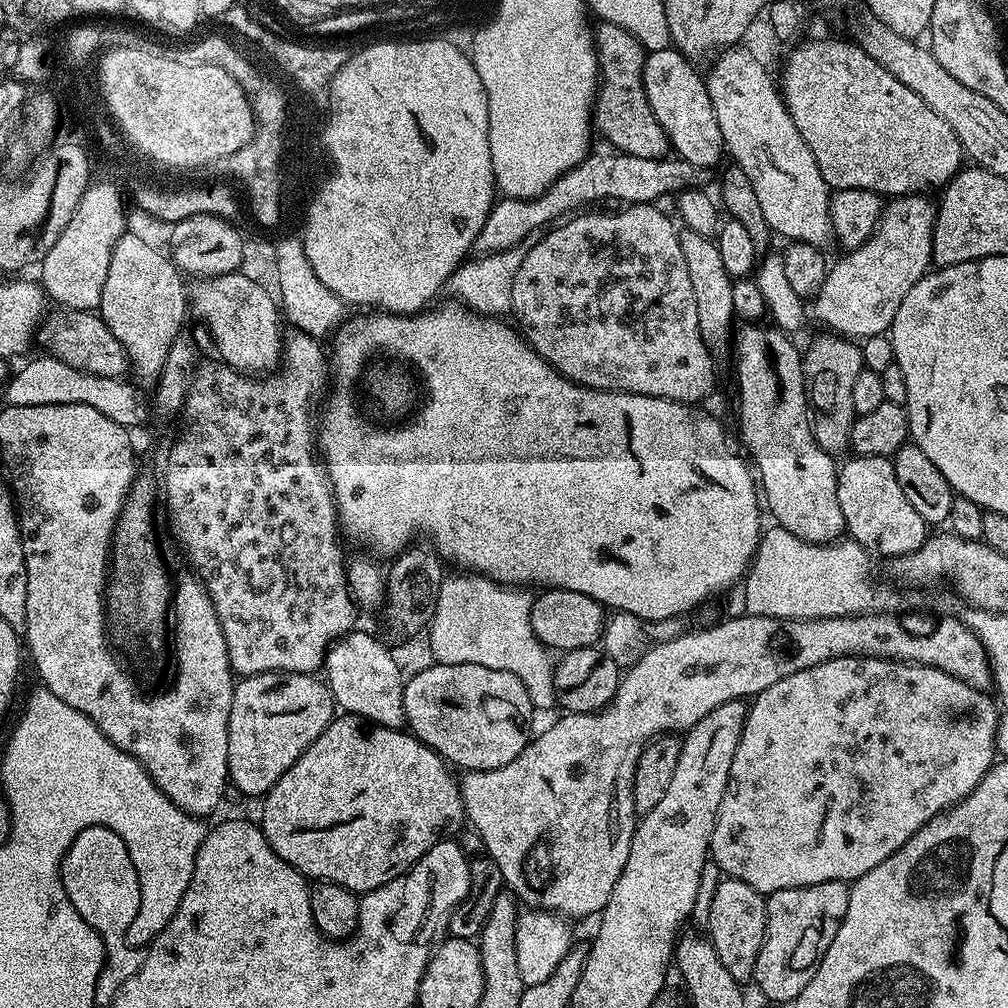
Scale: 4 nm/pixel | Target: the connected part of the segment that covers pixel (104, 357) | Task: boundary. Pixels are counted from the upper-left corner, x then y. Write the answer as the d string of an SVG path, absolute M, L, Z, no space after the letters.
M60 310L57 313L57 316L47 317L38 336L38 344L40 340L41 346L44 347L41 349L47 355L95 376L120 378L125 375L124 371L126 373L129 371L128 355L122 342L118 342L118 338L110 334L106 322L99 314L95 311L74 312L71 310Z

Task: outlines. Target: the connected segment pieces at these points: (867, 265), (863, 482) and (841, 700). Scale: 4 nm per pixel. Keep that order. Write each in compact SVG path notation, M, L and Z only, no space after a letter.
M909 194L889 199L880 213L880 225L872 237L862 247L851 249L837 264L829 267L820 295L815 297L810 308L811 315L813 312L817 322L825 324L829 333L845 338L867 338L883 336L891 329L894 314L898 314L898 306L902 306L902 298L910 294L910 286L924 277L932 264L932 231L936 225L937 205L933 201L931 204L928 198L924 194Z
M859 454L851 458L853 460L839 465L836 474L838 506L842 506L847 535L877 557L905 556L921 548L930 535L929 525L925 524L922 514L910 506L906 494L902 494L902 486L898 486L898 474L894 474L891 459Z
M839 656L838 658L830 658L818 666L810 666L806 670L798 670L798 674L790 674L786 678L782 678L782 682L774 682L774 686L770 686L758 693L751 701L752 708L750 704L750 707L747 709L744 718L744 729L740 735L738 746L734 750L734 758L730 762L728 785L722 794L722 806L718 810L718 818L714 826L710 858L717 863L725 877L746 882L748 886L754 886L754 890L758 890L761 894L771 894L778 890L786 890L787 888L809 888L815 884L834 882L835 880L845 882L857 880L859 876L866 874L866 870L874 870L874 866L878 866L878 862L886 862L886 858L890 858L890 854L897 852L910 837L918 834L918 830L922 830L922 826L926 826L926 822L933 820L940 812L947 812L959 800L970 795L974 790L974 786L978 786L978 782L982 782L984 775L992 769L993 764L997 763L996 725L998 723L998 704L993 697L992 701L988 695L987 691L970 686L966 682L962 682L958 678L938 670L934 666L913 664L902 660L883 660L881 656Z

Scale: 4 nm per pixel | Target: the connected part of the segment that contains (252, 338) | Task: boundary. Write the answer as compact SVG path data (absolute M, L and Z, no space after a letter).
M237 270L231 272L230 274L222 274L221 276L213 276L211 278L204 278L201 279L199 282L200 284L196 284L193 286L191 285L190 288L190 312L191 315L194 317L197 316L198 319L201 320L202 323L208 327L208 332L212 335L212 340L216 343L216 352L221 361L227 364L229 368L235 368L238 372L243 372L245 374L268 374L272 367L275 366L276 363L281 363L282 360L282 352L280 356L280 322L282 323L282 312L281 309L278 307L277 301L274 299L273 293L267 292L266 289L263 288L260 284L255 284L254 281L251 280L248 276L243 276L243 271Z

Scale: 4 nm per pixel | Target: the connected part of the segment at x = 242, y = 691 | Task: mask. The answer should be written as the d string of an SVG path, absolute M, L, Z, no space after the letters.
M263 672L257 676L245 676L235 681L230 702L230 718L228 719L228 778L233 789L236 787L238 791L245 792L248 796L263 797L274 786L274 782L278 782L278 778L282 778L282 774L286 774L286 770L290 770L290 766L294 766L294 762L298 762L298 758L312 745L314 738L318 738L318 734L322 734L322 730L326 730L326 726L334 719L334 711L332 712L334 701L327 683L323 679L316 679L320 678L297 672Z

